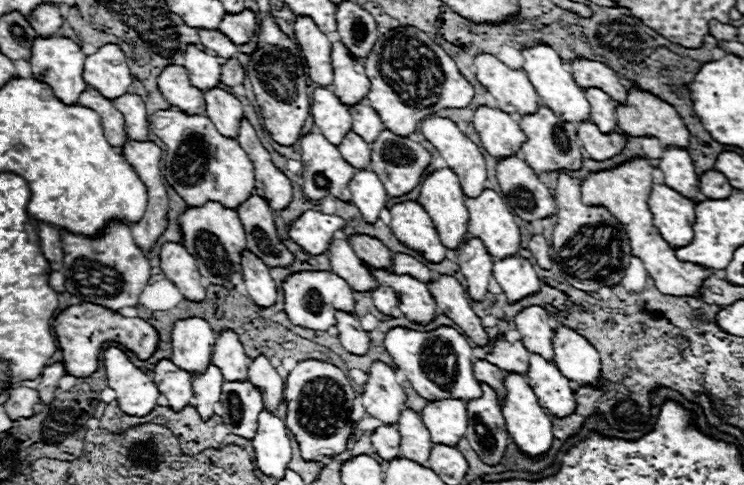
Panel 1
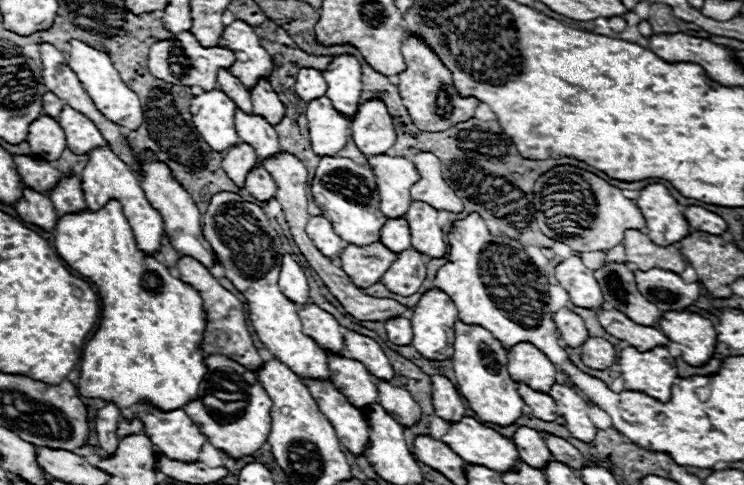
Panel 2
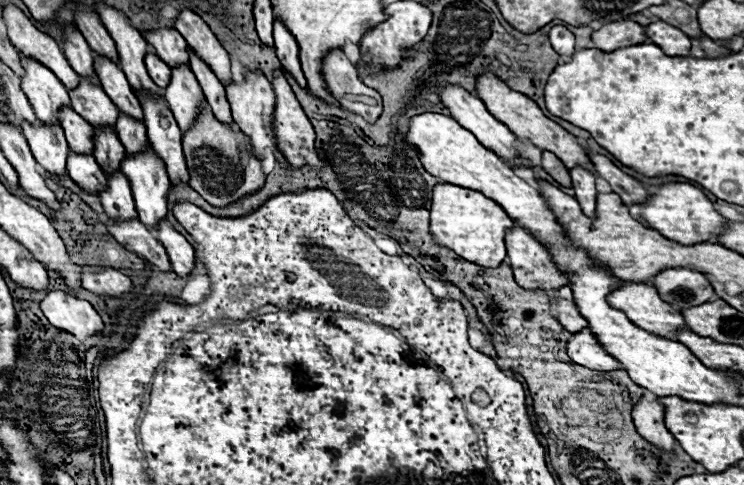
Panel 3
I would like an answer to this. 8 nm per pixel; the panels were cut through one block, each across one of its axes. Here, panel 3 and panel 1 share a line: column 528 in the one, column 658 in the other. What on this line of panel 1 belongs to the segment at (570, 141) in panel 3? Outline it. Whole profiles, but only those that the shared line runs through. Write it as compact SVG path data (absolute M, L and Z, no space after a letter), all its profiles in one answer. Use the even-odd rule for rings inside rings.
M628 86L628 104L618 106L616 118L618 118L618 126L626 134L658 138L664 148L668 148L668 146L672 146L672 148L688 148L688 144L690 144L690 132L684 126L678 112L674 110L674 106L670 106L664 100L660 100L660 98L648 94L648 92L642 92L642 90L634 88L634 86Z

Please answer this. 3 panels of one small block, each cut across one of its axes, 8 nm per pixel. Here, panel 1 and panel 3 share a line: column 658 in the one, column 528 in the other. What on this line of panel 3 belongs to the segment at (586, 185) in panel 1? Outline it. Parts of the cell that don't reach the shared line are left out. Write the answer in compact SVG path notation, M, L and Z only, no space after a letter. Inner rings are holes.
M512 226L506 234L508 258L514 270L516 282L526 290L546 290L564 286L562 274L554 268L550 254L546 254L544 246L538 244L524 228Z

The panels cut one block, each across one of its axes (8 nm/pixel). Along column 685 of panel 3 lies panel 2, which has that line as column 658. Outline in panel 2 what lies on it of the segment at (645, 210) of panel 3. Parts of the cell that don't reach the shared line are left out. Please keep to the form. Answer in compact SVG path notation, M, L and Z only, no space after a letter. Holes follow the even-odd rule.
M648 184L640 190L640 196L634 202L646 220L644 232L652 242L668 246L690 234L682 206L670 196L666 186Z

